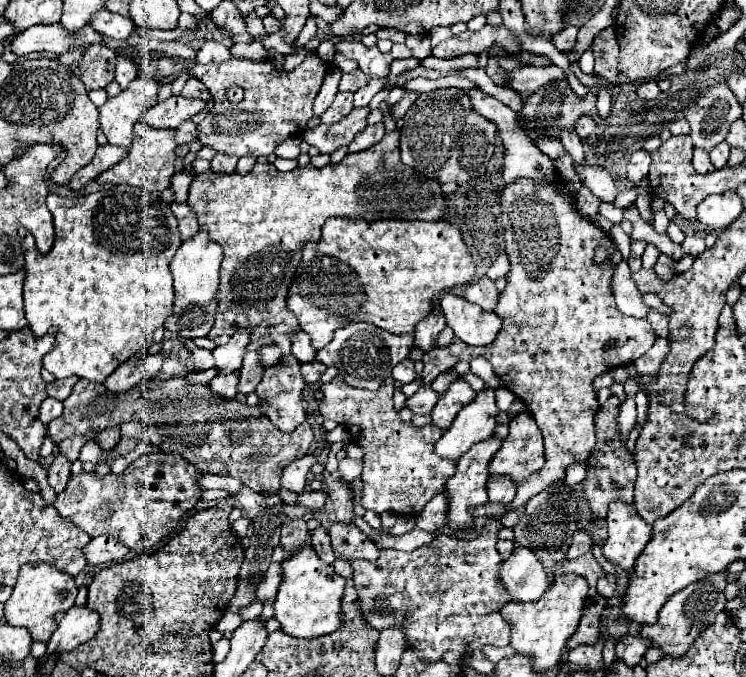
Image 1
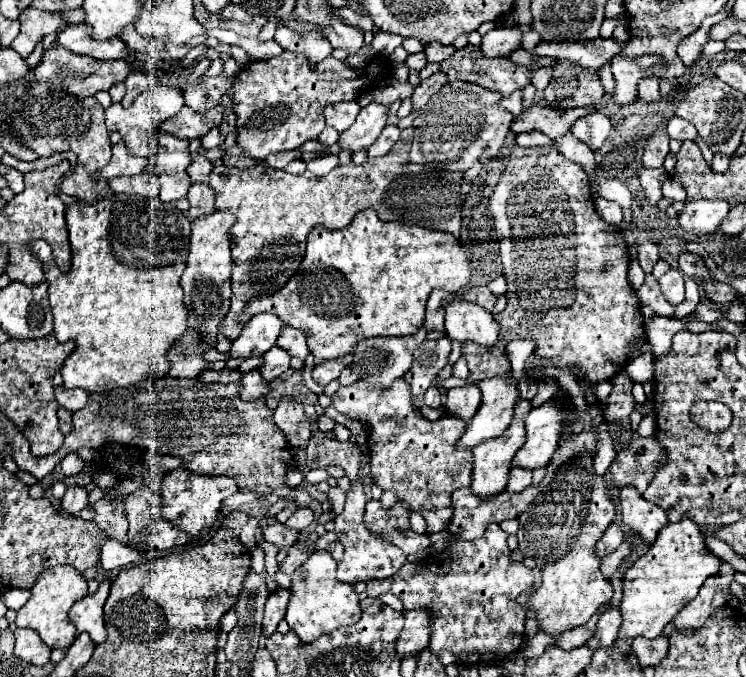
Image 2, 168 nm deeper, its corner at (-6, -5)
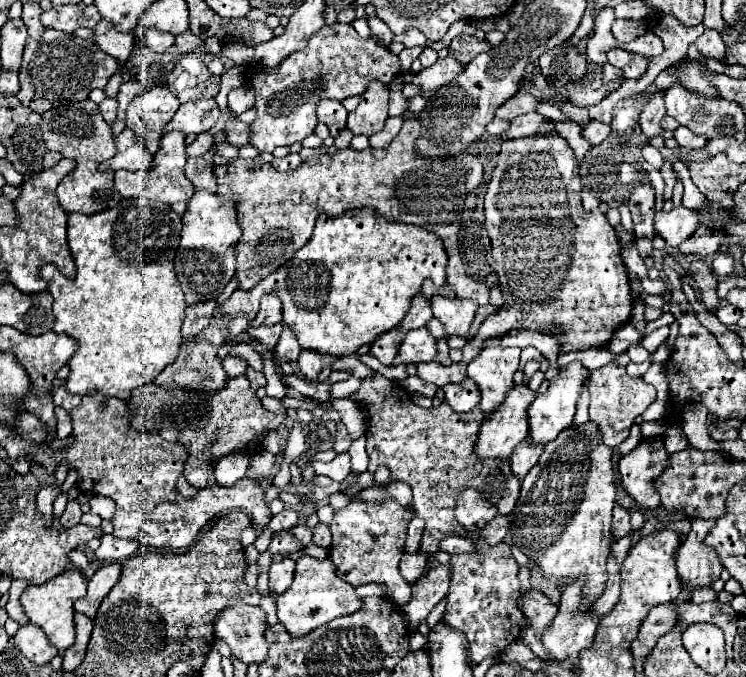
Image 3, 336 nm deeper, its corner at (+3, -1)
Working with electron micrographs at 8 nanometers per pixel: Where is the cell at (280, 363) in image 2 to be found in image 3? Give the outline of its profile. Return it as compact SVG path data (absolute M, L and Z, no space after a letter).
M285 328L283 334L281 334L281 338L279 338L279 342L277 342L277 346L275 346L275 358L277 358L277 362L279 364L293 362L293 360L297 360L299 352L301 352L301 346L299 346L295 334L289 328Z

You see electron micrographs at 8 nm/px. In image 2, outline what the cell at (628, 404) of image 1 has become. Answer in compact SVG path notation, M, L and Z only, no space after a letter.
M642 352L638 356L634 356L628 364L626 364L626 372L628 376L632 376L634 382L648 382L654 376L654 354L652 352Z

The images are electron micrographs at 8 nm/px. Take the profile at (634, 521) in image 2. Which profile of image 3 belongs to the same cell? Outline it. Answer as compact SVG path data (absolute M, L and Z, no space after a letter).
M663 440L655 444L639 444L635 450L625 454L619 462L621 486L629 498L641 510L659 508L659 494L653 488L653 480L667 468L669 454L663 446Z

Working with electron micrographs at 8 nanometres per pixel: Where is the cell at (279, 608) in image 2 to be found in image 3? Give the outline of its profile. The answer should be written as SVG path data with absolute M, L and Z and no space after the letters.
M285 558L283 562L271 564L269 570L269 588L275 596L283 594L283 590L293 582L293 570L295 570L295 560L293 558Z

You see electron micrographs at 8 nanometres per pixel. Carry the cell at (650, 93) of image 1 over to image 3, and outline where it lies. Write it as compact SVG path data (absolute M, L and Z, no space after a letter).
M637 54L637 56L631 60L631 64L629 64L627 68L623 68L625 78L629 78L629 80L639 80L639 78L647 72L647 64L649 64L649 60Z

